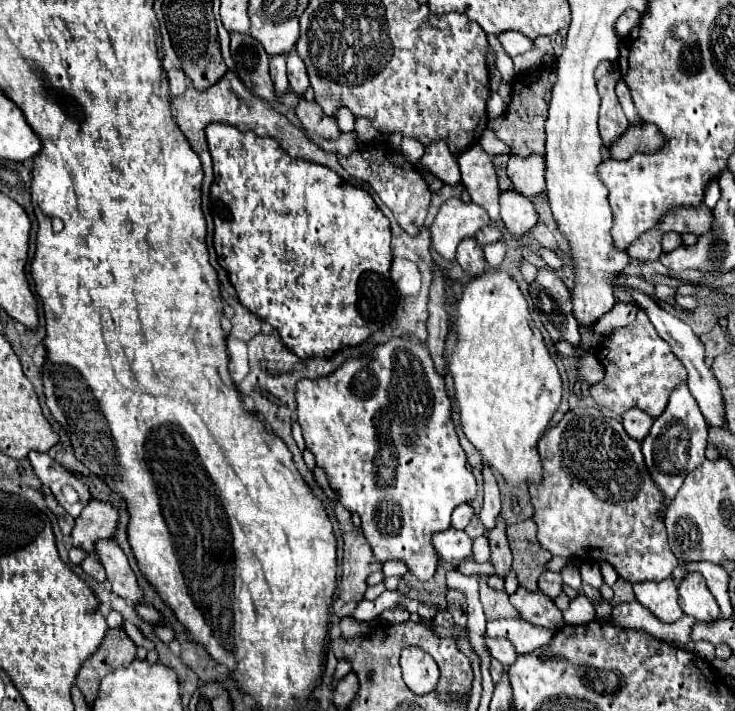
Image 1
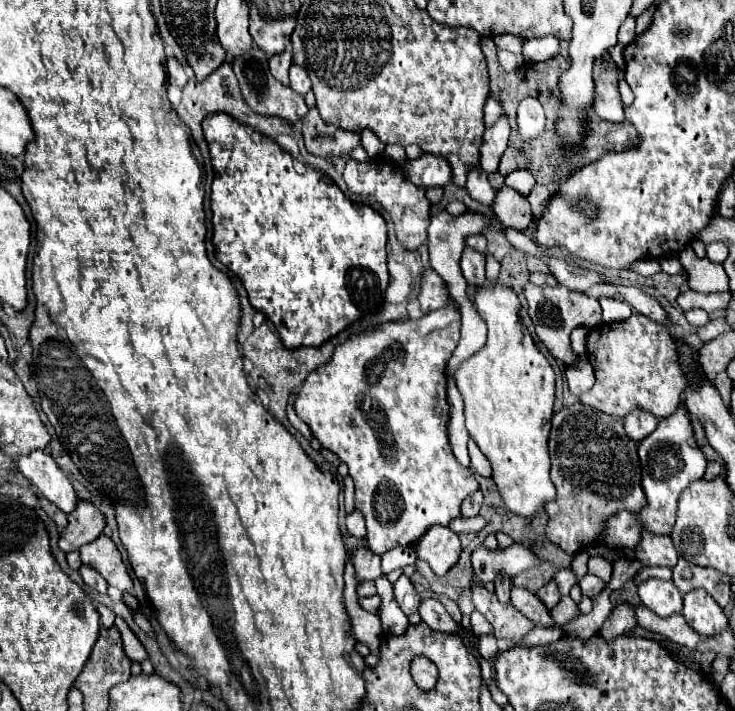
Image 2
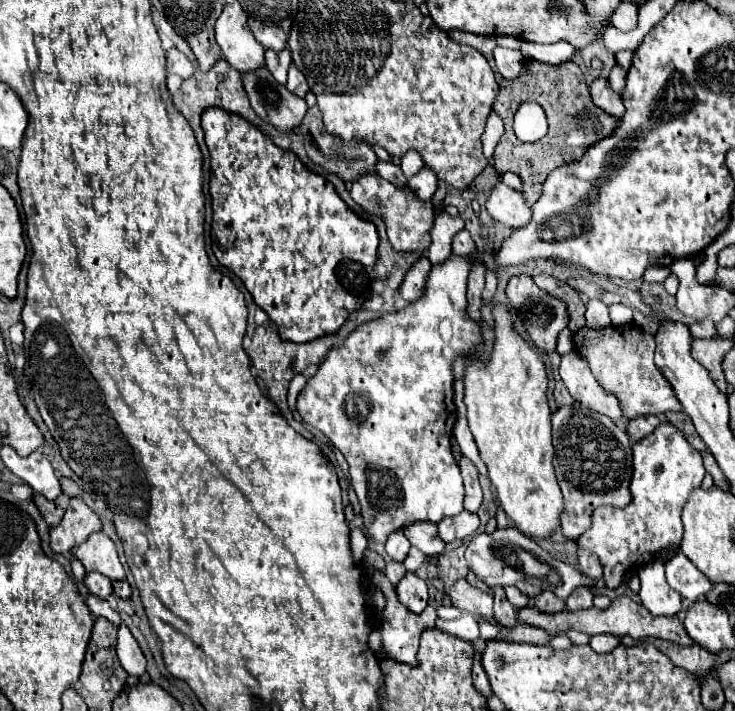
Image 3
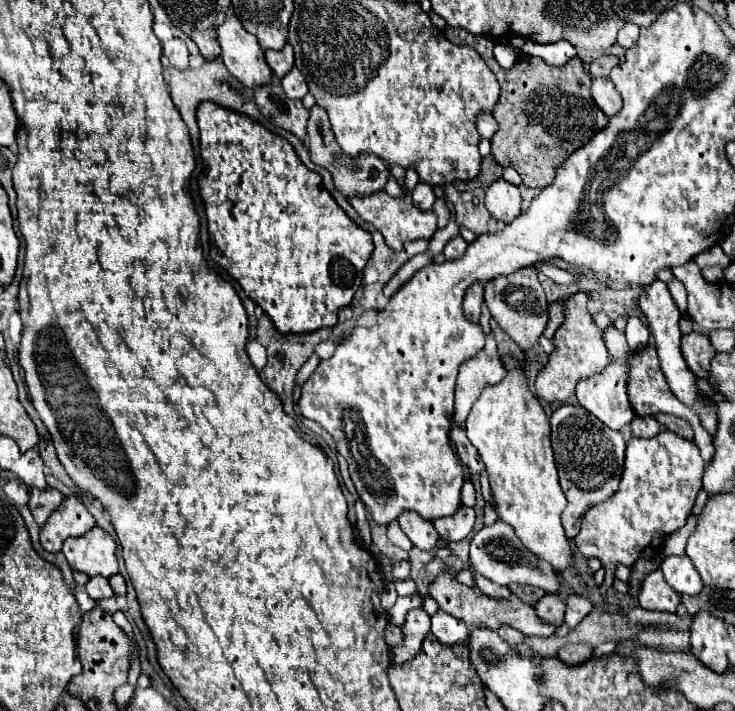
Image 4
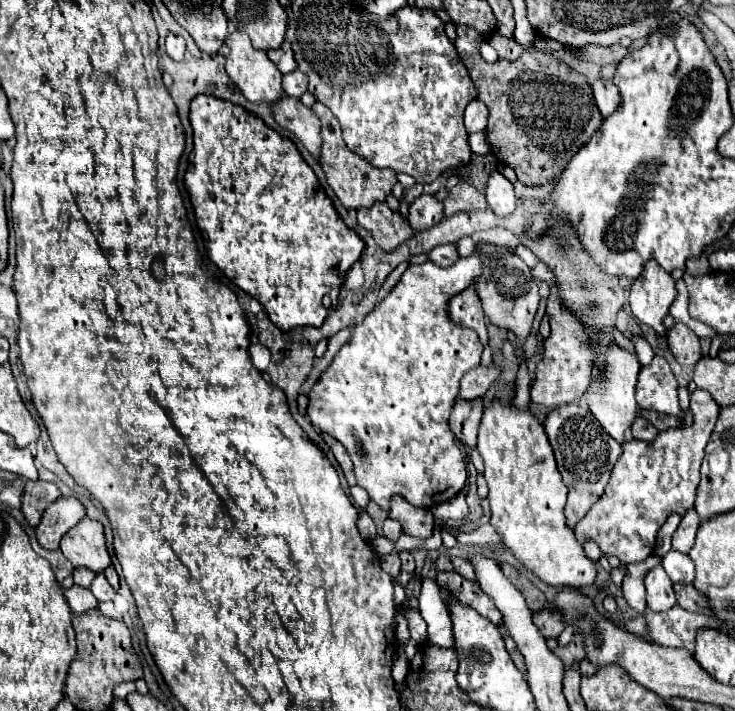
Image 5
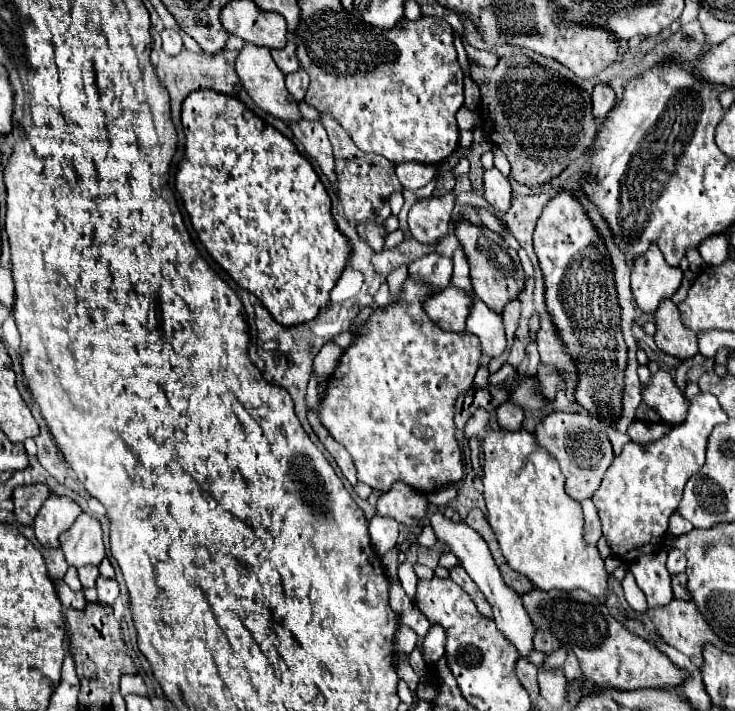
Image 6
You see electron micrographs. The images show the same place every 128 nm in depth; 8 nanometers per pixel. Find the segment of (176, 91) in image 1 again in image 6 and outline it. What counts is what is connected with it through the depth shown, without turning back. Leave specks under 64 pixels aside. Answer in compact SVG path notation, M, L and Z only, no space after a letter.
M162 30L160 36L162 36L162 48L164 48L166 54L174 56L182 50L182 38L176 30Z

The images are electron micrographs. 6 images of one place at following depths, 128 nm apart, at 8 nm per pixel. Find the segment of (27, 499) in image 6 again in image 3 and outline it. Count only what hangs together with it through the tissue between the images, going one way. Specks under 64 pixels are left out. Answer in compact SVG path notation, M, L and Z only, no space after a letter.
M34 494L32 500L34 500L36 508L40 510L40 514L42 514L42 518L46 520L48 526L56 526L56 524L62 520L64 510L62 510L62 506L60 506L58 502L50 502L50 500L46 500L46 498L40 496L40 494Z

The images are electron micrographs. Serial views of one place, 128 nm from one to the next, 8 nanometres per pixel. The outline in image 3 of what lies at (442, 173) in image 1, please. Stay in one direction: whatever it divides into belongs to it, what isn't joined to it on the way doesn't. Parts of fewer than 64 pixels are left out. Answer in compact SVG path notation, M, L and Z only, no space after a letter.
M422 168L416 176L408 180L408 188L412 188L420 200L430 200L436 192L436 180L438 178L430 168Z

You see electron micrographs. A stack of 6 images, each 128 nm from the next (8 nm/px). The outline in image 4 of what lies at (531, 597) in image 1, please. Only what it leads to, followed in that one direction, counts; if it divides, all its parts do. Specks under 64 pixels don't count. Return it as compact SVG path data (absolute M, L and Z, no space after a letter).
M474 574L474 584L480 592L484 592L486 596L492 596L496 600L502 600L502 598L510 598L510 590L506 586L500 586L500 584L494 584L492 580L480 576L480 574Z

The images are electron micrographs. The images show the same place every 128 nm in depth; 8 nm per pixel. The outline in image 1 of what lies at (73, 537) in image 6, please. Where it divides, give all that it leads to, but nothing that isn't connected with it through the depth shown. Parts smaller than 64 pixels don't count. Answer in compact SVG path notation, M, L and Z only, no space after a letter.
M100 540L96 542L94 548L100 564L106 570L106 578L110 582L110 590L126 600L132 602L140 602L142 600L142 592L138 588L136 576L128 564L126 554L120 550L120 546L114 540Z

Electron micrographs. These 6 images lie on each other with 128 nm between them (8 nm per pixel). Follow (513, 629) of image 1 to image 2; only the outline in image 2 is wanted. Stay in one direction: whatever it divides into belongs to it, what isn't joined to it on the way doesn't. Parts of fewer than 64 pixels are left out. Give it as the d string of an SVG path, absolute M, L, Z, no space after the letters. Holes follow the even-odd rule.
M472 612L472 616L470 616L470 624L472 624L472 632L476 634L476 636L480 636L482 632L492 632L492 626L488 624L488 620L480 614L480 612ZM536 626L530 634L528 634L528 638L524 640L524 644L526 646L540 646L540 644L552 644L552 642L556 642L560 636L564 636L564 630L562 628L540 628L540 626Z

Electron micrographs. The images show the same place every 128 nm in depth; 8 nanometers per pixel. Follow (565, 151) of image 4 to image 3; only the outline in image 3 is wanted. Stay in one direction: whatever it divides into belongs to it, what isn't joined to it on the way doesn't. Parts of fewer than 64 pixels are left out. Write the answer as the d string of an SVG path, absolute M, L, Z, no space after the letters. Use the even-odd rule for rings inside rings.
M450 30L448 36L458 44L474 46L478 52L482 52L488 58L490 66L496 72L496 80L500 84L500 94L498 94L498 98L494 102L494 112L506 124L506 132L504 132L500 144L494 150L494 166L496 166L498 172L508 172L508 170L516 172L524 186L544 184L546 176L554 168L558 168L558 166L562 166L566 162L574 162L574 160L578 160L582 156L582 146L578 146L574 142L576 134L578 136L584 134L584 152L586 152L592 144L596 144L598 140L610 136L612 130L616 128L618 118L606 114L604 110L600 110L590 100L586 76L584 76L584 72L580 70L578 64L564 62L564 64L558 64L558 66L550 66L550 64L542 64L542 62L536 62L536 60L528 60L528 62L524 62L524 68L522 68L524 74L520 74L514 80L506 80L506 78L500 76L500 72L496 70L496 64L492 60L492 50L494 50L494 40L496 40L494 36L476 36L476 34L462 32L462 30ZM524 100L538 102L544 108L546 118L548 118L548 126L550 126L546 138L542 138L538 142L532 142L532 144L520 142L514 136L514 130L512 130L514 114L516 114L516 110L520 108L520 104Z

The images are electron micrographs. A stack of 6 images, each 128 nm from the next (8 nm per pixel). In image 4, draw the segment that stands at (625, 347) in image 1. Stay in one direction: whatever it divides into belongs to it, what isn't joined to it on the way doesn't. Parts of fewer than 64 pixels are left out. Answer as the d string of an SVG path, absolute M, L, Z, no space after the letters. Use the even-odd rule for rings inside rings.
M584 292L566 294L560 298L560 302L564 306L564 322L554 332L552 338L554 352L550 354L548 364L536 376L536 396L550 404L568 402L580 380L598 374L610 362L608 350L604 346L604 330L598 324L594 324L594 318L586 308L586 294ZM646 346L640 352L634 352L630 358L630 378L628 378L628 396L630 396L630 404L634 408L634 412L638 416L656 416L660 412L664 414L672 414L688 420L694 428L694 440L702 452L702 458L706 462L710 462L710 456L714 454L714 446L712 446L712 438L706 432L706 428L700 424L700 418L696 416L696 412L692 412L692 408L688 408L686 404L682 404L680 400L676 400L676 396L672 396L668 382L664 380L664 372L660 372L660 360L656 356L656 350L652 346ZM708 442L708 446L706 446Z

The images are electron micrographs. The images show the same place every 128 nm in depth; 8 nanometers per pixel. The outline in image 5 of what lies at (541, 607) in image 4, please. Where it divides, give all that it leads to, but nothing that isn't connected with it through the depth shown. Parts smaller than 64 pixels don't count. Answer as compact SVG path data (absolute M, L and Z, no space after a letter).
M548 608L534 614L534 624L538 626L538 630L544 638L558 638L560 632L564 630L564 624L562 624L560 616L556 612L550 612Z

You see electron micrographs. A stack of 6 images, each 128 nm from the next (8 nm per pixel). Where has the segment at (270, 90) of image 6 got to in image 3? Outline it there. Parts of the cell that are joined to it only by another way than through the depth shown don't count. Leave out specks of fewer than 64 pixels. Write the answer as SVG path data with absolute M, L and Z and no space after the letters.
M238 2L226 4L224 12L216 20L216 42L222 56L240 74L248 74L264 66L264 48L252 36L246 24L246 14Z

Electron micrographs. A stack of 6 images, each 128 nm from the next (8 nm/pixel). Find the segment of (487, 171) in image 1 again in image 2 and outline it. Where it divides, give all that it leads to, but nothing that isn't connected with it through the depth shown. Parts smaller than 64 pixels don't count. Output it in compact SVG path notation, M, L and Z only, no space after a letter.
M472 170L468 174L468 192L472 198L482 204L491 206L495 198L495 190L490 186L490 182L484 178L484 174L480 174L480 170Z

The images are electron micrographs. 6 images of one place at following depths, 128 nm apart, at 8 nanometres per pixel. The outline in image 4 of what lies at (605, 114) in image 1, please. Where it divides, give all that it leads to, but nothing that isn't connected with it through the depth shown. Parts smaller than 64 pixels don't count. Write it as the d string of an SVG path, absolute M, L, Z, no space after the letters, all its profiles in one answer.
M610 78L592 80L592 98L608 118L622 108L622 96L620 92L616 92L616 86L612 84Z

